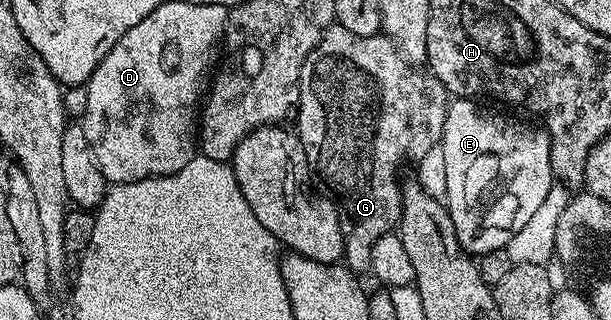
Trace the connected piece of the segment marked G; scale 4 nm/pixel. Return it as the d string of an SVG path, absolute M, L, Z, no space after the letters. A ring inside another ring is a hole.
M339 25L327 28L321 40L315 45L313 52L307 57L307 61L301 70L301 96L297 102L295 112L295 120L297 119L295 130L301 139L301 144L305 146L310 172L315 176L316 182L327 192L328 198L332 199L333 204L337 207L337 216L341 222L343 241L345 242L343 263L354 273L368 272L372 268L371 253L373 252L375 241L379 241L379 237L390 234L400 224L402 184L400 182L397 183L397 166L400 165L401 158L407 157L413 159L413 161L419 161L430 152L430 149L440 144L443 125L446 123L449 94L445 86L434 78L432 74L422 71L420 68L406 62L401 52L398 51L397 46L384 33L356 35L351 33L351 29L343 29Z

